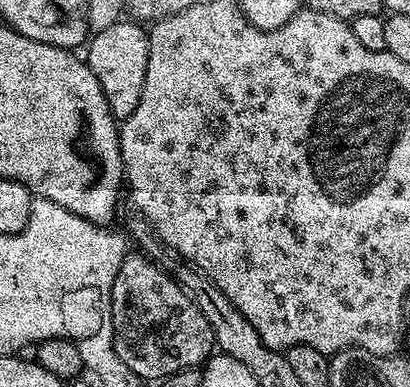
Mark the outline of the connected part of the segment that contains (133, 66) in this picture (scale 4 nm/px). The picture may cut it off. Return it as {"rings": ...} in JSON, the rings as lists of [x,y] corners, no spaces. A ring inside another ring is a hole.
{"rings":[[[111,21],[105,29],[94,32],[86,44],[85,61],[93,69],[93,77],[97,77],[97,82],[101,84],[101,93],[105,93],[105,101],[109,105],[112,115],[116,120],[122,121],[137,109],[141,101],[141,85],[145,85],[145,69],[149,69],[149,34],[148,28],[139,21],[126,21],[127,23],[117,23]]]}

